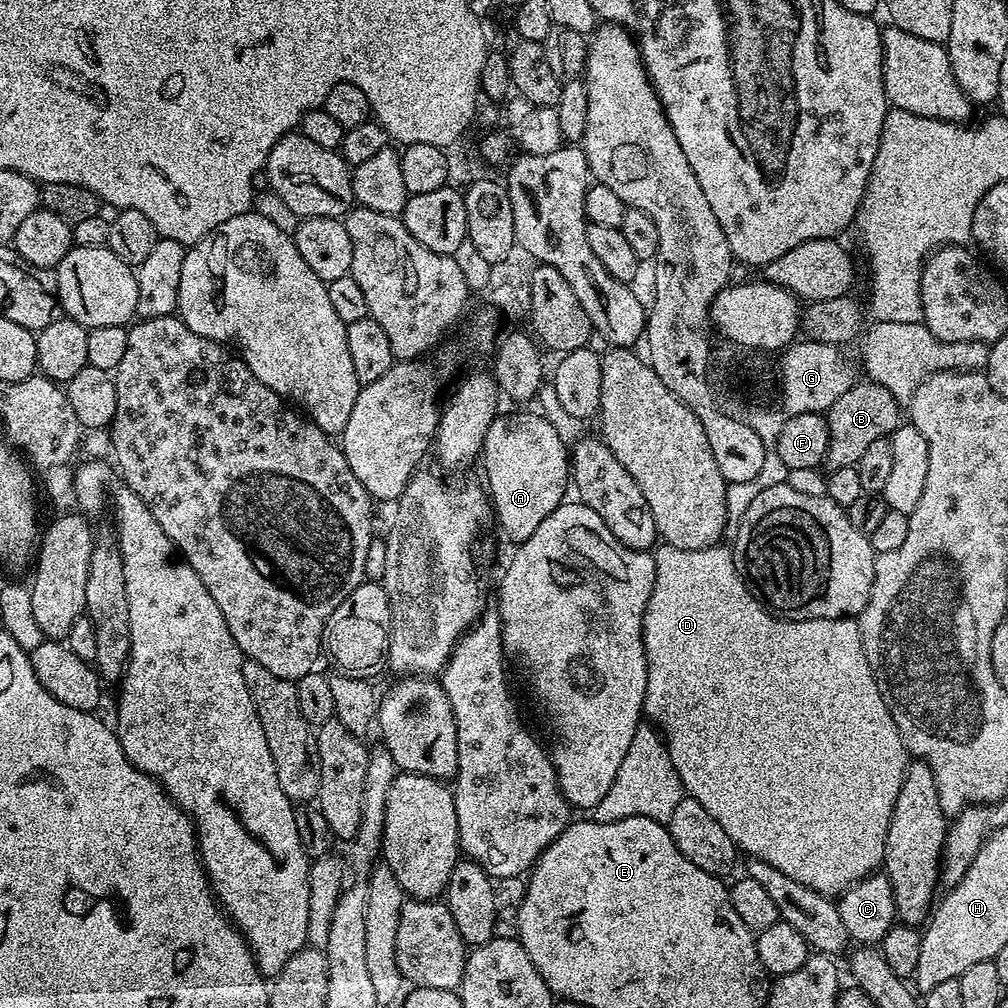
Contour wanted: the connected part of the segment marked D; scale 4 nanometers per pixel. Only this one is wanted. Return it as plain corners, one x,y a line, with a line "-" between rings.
661,543
654,555
654,590
646,606
642,630
648,667
644,716
662,733
668,746
670,762
674,762
674,770
678,770
678,778
685,793
702,802
710,818
714,818
714,822
718,822
718,826
730,834
737,849
743,855
745,852
745,857
768,862
770,866
782,870
782,874
802,882
802,886
810,886
810,890
818,890
826,897
839,897
851,884
873,875
883,865
890,814
894,810
898,790
902,790
902,778
910,763
902,734
898,734
898,726
894,726
894,718
890,718
890,710
886,710
886,702
878,690
870,662
866,662
859,623
852,618
786,620
783,616
769,612
738,574
732,548
728,546
678,550

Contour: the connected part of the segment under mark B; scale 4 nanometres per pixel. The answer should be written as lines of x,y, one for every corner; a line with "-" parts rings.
858,382
842,398
838,398
828,407
826,413
828,421
828,457
826,464
829,469
842,466
856,467
858,458
862,458
864,451
878,442
878,438
891,436
892,431
902,423
902,404
886,390
886,386
878,386
871,382

